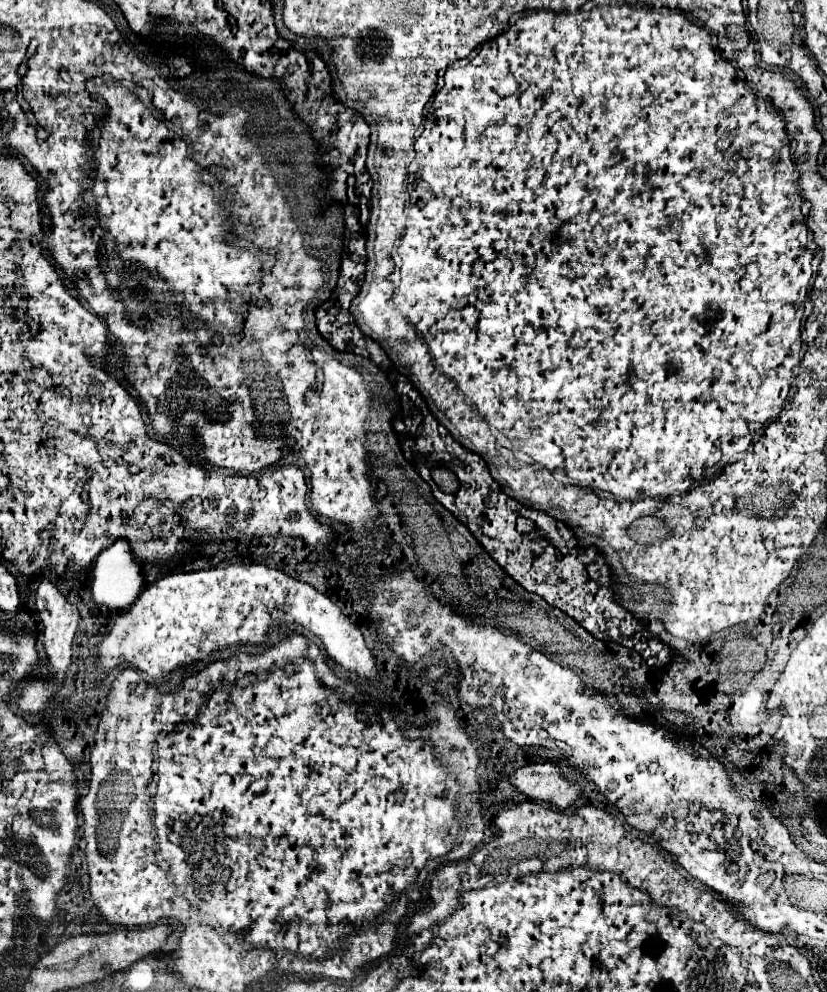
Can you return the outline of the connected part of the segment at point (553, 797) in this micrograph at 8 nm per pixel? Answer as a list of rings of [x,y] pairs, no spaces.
[[[552,763],[520,767],[510,775],[510,783],[516,787],[516,791],[524,793],[526,797],[540,803],[550,803],[560,811],[574,805],[574,801],[580,795],[578,785],[568,783],[560,775],[560,767]]]

